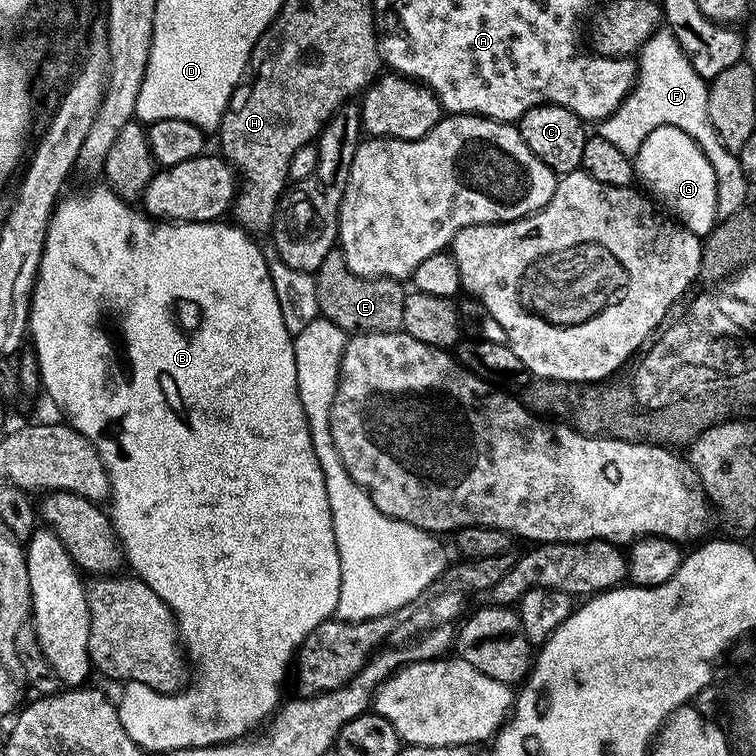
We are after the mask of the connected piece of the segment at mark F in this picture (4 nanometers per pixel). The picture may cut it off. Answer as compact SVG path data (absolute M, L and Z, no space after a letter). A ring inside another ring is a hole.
M657 30L638 49L638 79L632 85L628 97L606 120L599 121L598 135L606 142L618 146L622 154L635 157L642 142L654 130L662 126L674 126L686 134L704 151L716 175L718 186L717 217L734 214L749 203L750 185L740 166L740 157L729 150L718 138L708 113L708 84L694 70L688 56L678 46L676 39L667 30Z

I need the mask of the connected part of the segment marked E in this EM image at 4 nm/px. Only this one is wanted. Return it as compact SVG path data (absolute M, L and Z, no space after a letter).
M333 250L322 258L322 266L318 266L315 279L317 284L319 315L325 320L334 322L349 334L357 332L398 332L403 329L402 306L406 288L399 280L365 280L363 276L354 274L350 266L346 266L344 255Z

